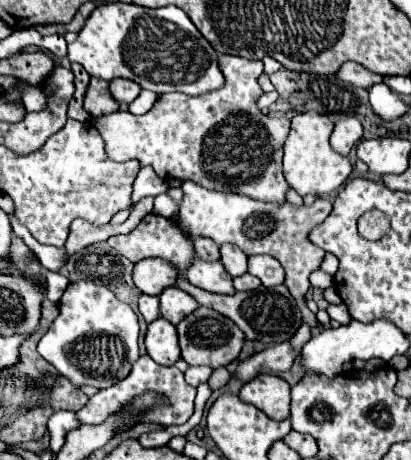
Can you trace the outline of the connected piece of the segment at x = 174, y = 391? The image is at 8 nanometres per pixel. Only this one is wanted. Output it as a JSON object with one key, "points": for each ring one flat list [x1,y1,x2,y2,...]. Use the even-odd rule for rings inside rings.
{"points":[[143,355,135,361,133,365,133,371,127,379,115,383,113,387,109,389,103,389,103,391,97,391,89,403,77,411,77,419,79,419,79,425,99,425,103,423,109,415,115,415,115,413,121,413,125,411,127,407,133,405,133,399,147,393,147,391,153,391,153,393,159,393,163,397,161,403,157,405,151,405,147,411,139,413,135,419,125,419,125,425,119,427,119,431,127,431,131,427,135,427,137,423,157,423,157,425,183,425,189,421,189,417,193,415,193,399,195,399,195,387,187,385,185,383,185,377,183,373,177,369,177,367,163,367,163,365,157,365,149,355]]}

